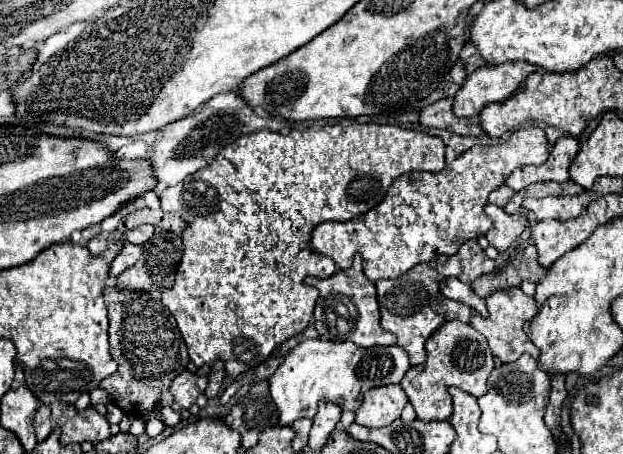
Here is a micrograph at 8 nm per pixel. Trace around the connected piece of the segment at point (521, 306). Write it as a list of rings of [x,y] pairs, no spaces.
[[[507,288],[507,290],[499,290],[499,292],[491,294],[489,298],[485,298],[485,302],[487,302],[489,318],[487,320],[483,320],[483,318],[471,320],[471,324],[475,330],[479,330],[487,338],[493,356],[497,356],[501,362],[515,362],[525,352],[531,354],[533,358],[539,358],[539,348],[523,332],[525,322],[529,322],[537,314],[535,298],[523,294],[521,288]]]

